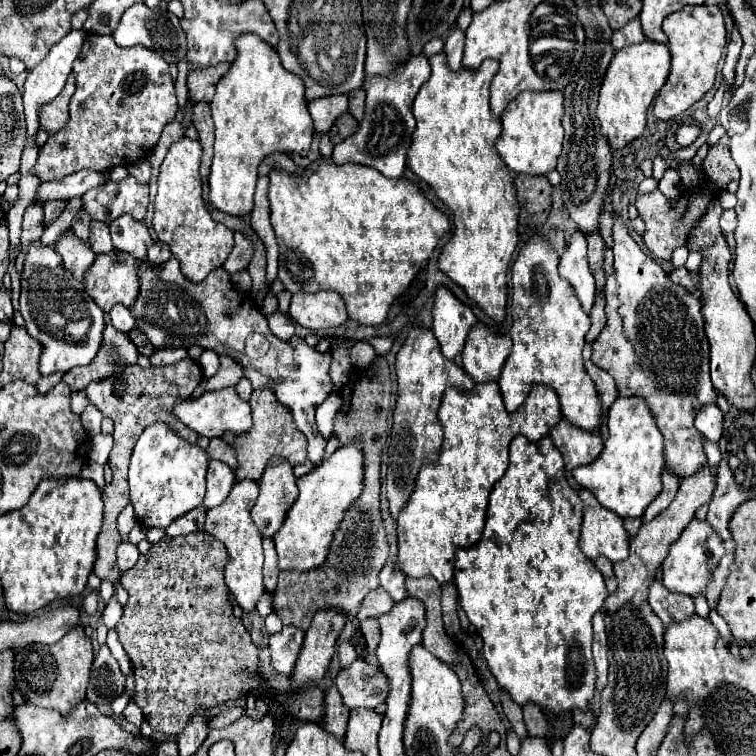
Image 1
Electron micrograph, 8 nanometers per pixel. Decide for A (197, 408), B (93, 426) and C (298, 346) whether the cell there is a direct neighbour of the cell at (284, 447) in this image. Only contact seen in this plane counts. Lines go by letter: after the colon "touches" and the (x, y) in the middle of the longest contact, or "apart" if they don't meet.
A: touches (250, 427)
B: apart
C: touches (290, 414)

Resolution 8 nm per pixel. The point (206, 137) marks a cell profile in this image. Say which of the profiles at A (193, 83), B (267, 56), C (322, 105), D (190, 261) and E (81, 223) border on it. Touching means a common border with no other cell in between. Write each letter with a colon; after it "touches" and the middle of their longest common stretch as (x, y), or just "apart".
A: touches (202, 99)
B: touches (214, 140)
C: apart
D: touches (201, 159)
E: apart

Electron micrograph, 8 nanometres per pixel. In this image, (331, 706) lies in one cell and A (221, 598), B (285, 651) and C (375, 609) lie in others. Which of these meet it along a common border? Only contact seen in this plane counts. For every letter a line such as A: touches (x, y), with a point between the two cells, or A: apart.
A: touches (323, 710)
B: apart
C: apart

